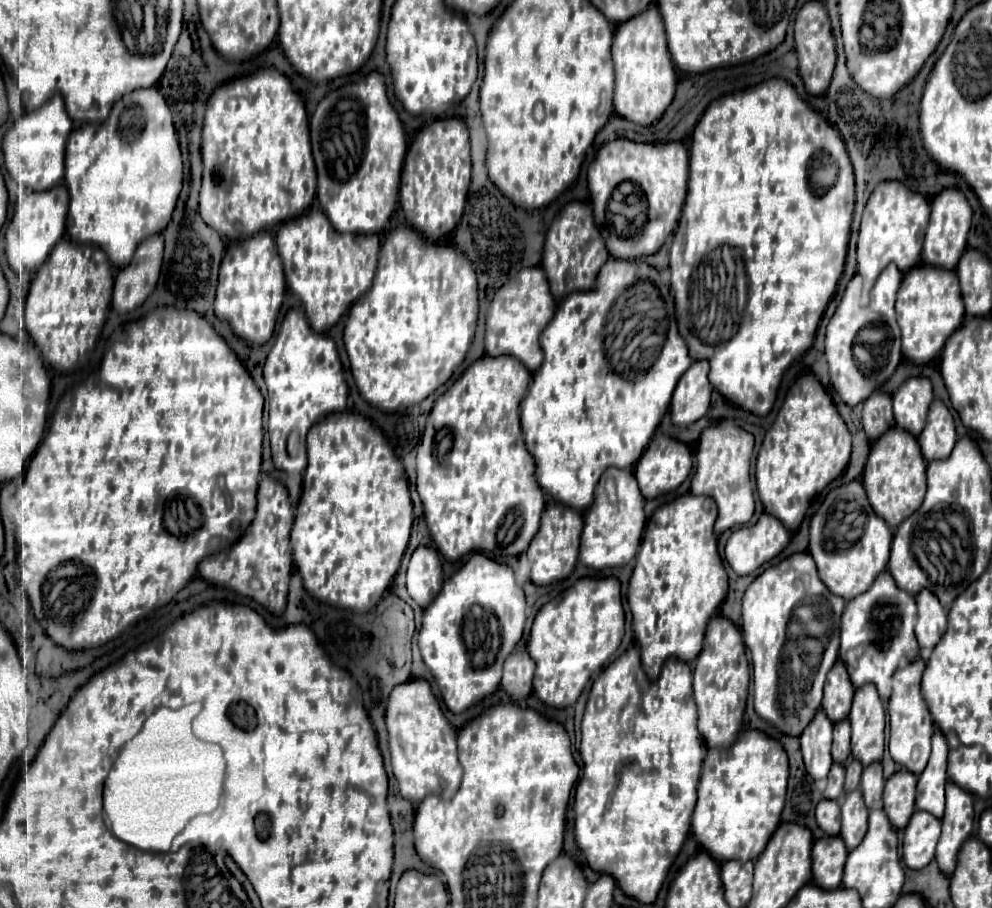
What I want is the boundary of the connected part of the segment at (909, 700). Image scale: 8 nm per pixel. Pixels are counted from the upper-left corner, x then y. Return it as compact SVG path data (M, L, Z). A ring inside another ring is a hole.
M915 658L913 662L901 664L893 674L893 692L887 704L889 712L889 752L895 762L899 762L903 768L921 774L931 752L931 736L933 736L933 718L927 710L927 704L923 702L921 694L921 676L925 670L925 660Z

